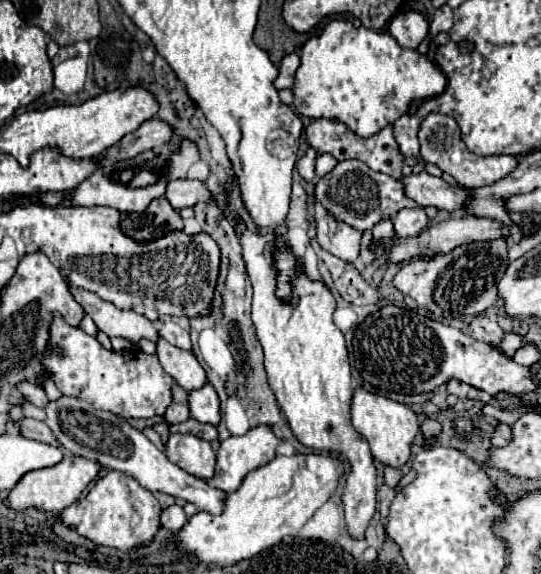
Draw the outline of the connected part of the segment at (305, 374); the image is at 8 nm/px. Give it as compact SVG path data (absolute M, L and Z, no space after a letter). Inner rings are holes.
M232 213L232 219L240 239L242 259L254 287L252 321L266 355L264 365L268 385L302 445L324 451L342 451L350 459L352 471L346 479L342 501L348 531L354 537L362 537L376 513L376 467L368 441L350 421L352 377L344 335L332 321L336 299L324 281L312 281L304 275L302 263L298 263L300 275L296 275L296 291L292 291L292 299L288 303L276 299L276 271L272 271L272 243L276 237L272 233L250 231L236 213Z

